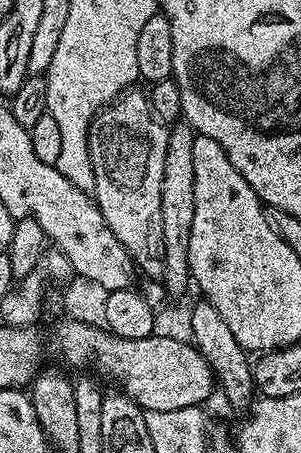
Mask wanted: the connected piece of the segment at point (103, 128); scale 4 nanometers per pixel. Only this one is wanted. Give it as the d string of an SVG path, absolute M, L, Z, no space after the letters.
M129 89L97 112L88 129L90 160L94 164L94 197L104 222L132 257L135 269L148 278L160 280L164 276L162 172L166 169L169 127L156 117L149 95L136 89Z

